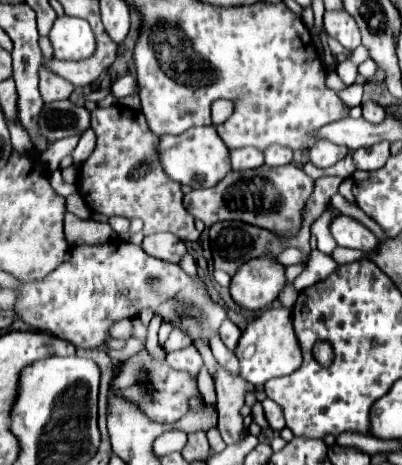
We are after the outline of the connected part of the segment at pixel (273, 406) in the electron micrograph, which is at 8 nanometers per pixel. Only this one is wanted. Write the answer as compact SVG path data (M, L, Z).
M268 398L262 402L262 406L264 406L264 414L266 414L266 420L268 420L270 428L276 430L276 432L280 432L280 430L286 426L286 424L284 424L284 416L282 416L280 406L278 406L276 402L268 400Z

